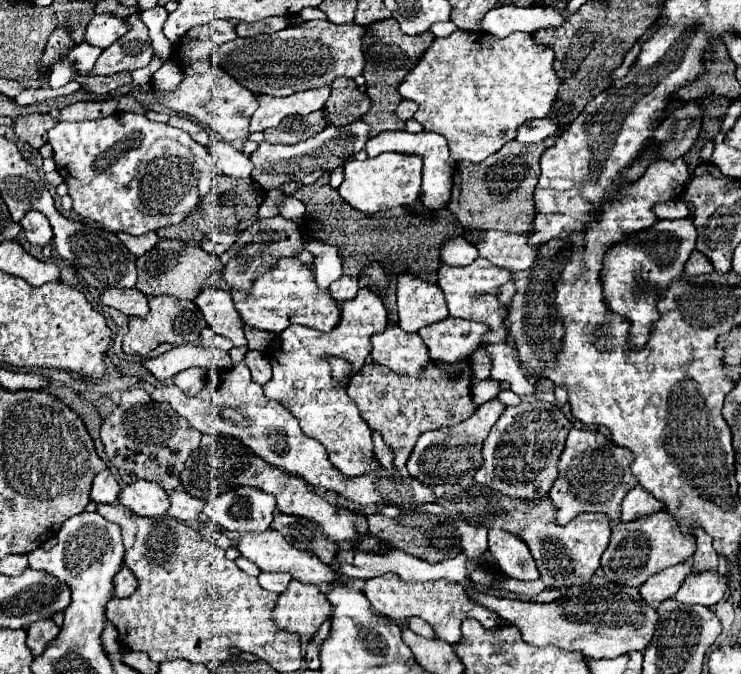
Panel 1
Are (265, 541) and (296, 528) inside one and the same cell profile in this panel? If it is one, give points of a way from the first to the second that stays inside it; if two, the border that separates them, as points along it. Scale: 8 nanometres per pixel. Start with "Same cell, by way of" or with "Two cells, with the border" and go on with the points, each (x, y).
Two cells, with the border (270, 529), (279, 532), (286, 539), (286, 542), (294, 546), (294, 548), (310, 551), (316, 554), (318, 558), (321, 558), (322, 562), (333, 565)

